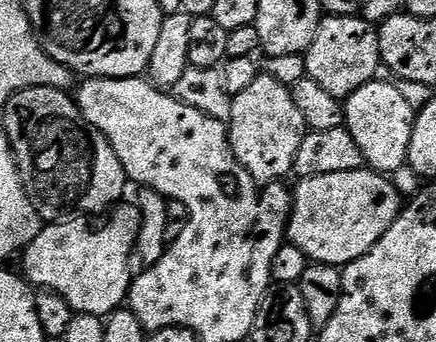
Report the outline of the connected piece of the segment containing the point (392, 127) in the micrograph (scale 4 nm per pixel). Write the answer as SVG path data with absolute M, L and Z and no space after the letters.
M391 81L367 82L351 94L343 103L343 125L354 136L354 144L362 148L365 163L382 174L395 175L395 170L404 170L410 152L410 136L416 123L417 111L406 104L402 92Z

